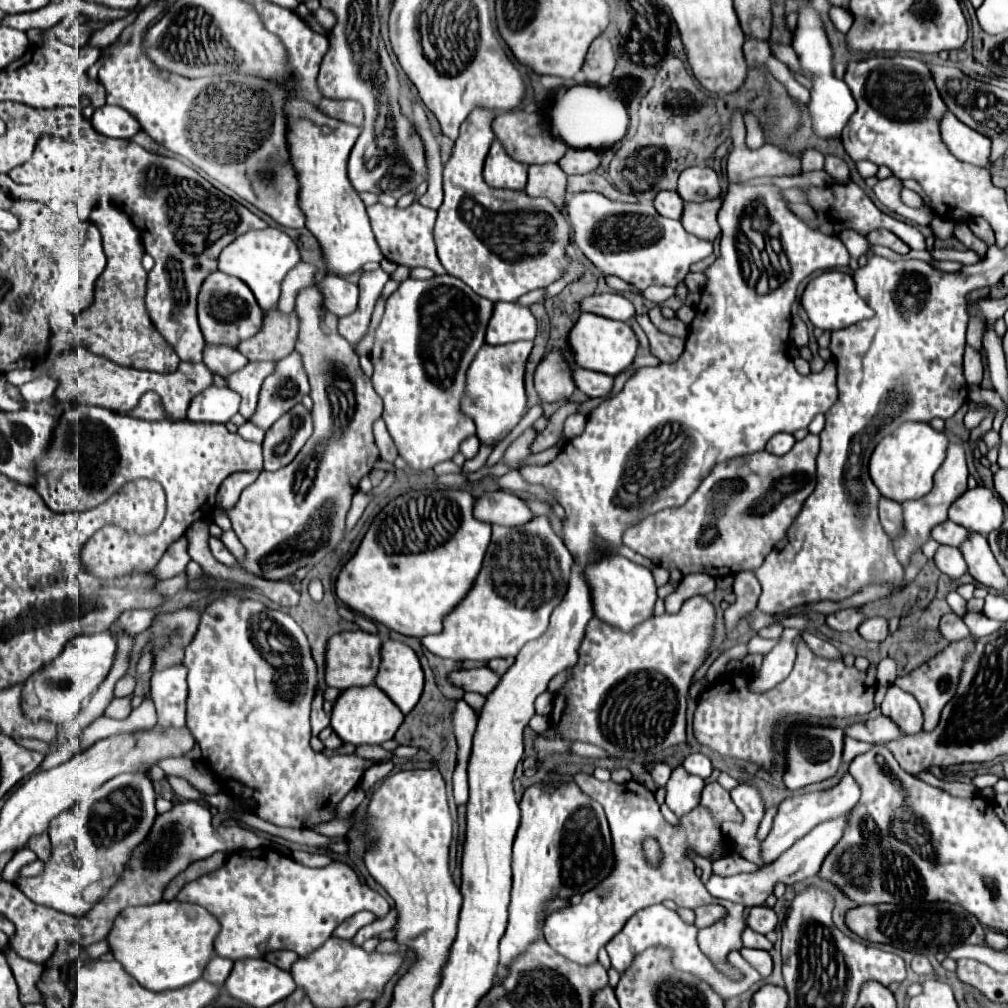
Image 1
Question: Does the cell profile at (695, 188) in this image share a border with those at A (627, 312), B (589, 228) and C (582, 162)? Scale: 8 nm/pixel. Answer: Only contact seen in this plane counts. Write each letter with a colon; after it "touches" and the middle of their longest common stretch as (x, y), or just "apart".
A: apart
B: apart
C: apart

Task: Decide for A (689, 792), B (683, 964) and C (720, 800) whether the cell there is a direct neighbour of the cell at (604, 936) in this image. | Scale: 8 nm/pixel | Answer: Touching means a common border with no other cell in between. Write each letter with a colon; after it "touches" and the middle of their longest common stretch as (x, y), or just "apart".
A: touches (689, 811)
B: touches (627, 921)
C: touches (709, 815)

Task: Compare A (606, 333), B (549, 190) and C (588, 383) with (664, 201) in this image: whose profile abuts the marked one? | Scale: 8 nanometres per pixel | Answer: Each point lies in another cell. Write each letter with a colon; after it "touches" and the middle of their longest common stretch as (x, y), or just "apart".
A: apart
B: apart
C: apart

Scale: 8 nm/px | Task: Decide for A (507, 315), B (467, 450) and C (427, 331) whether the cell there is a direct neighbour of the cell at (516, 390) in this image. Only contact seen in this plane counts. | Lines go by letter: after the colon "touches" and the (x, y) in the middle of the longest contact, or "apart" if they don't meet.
A: touches (509, 343)
B: touches (478, 439)
C: touches (465, 391)

